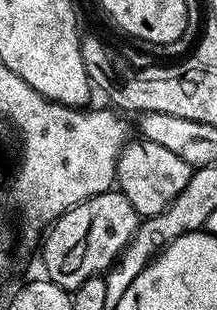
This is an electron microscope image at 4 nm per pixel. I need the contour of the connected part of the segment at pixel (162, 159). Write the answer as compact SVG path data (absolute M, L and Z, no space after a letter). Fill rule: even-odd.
M135 137L121 149L115 170L115 182L136 213L146 217L161 213L161 209L171 204L173 197L177 197L177 193L181 193L181 189L189 185L192 170L188 163L177 157L177 153L169 153L169 149L162 145Z

